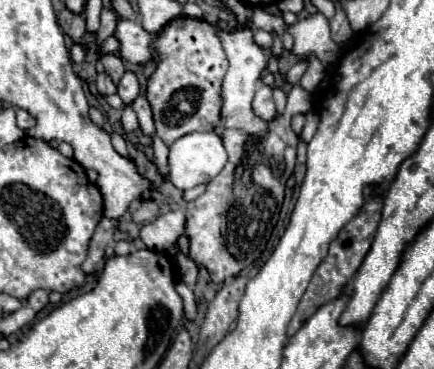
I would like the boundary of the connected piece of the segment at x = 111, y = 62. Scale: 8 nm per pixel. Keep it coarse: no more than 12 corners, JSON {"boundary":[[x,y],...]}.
{"boundary":[[102,55],[110,79],[118,85],[124,65],[118,55]]}

